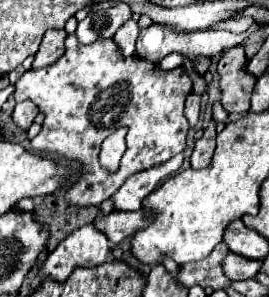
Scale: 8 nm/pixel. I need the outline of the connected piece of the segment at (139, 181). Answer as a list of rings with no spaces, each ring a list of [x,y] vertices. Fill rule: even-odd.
[[[177,154],[167,164],[155,166],[151,170],[143,170],[139,174],[133,174],[127,178],[127,182],[111,196],[115,210],[139,210],[145,196],[149,196],[157,184],[169,176],[175,176],[183,164],[185,156]]]

